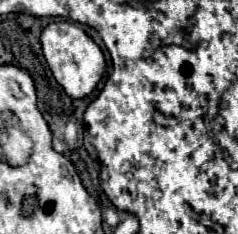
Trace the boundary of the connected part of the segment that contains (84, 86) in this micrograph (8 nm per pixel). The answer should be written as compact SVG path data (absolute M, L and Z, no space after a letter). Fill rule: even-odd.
M67 21L49 23L41 33L41 47L45 61L53 71L53 77L71 99L83 99L91 95L91 91L97 87L105 73L105 57L99 45L83 29Z

